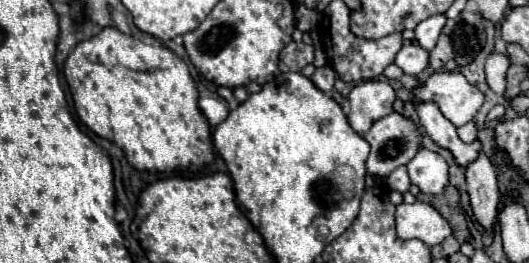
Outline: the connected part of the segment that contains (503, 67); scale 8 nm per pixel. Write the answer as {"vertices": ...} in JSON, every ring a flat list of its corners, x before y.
{"vertices":[[492,53,488,59,486,59,486,83,488,87,498,93,498,95,504,95,504,89,506,89,506,71,510,67,510,61,508,57,504,55,498,55,498,53]]}

